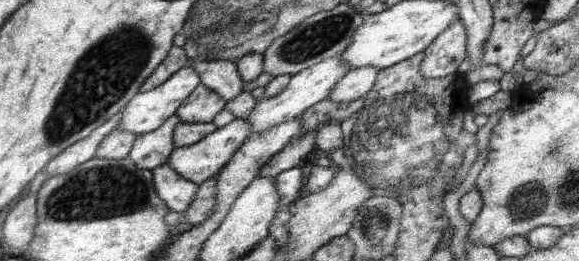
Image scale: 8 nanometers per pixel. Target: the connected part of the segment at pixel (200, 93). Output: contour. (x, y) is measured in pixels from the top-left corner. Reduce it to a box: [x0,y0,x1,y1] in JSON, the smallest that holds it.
[177,83,225,122]

